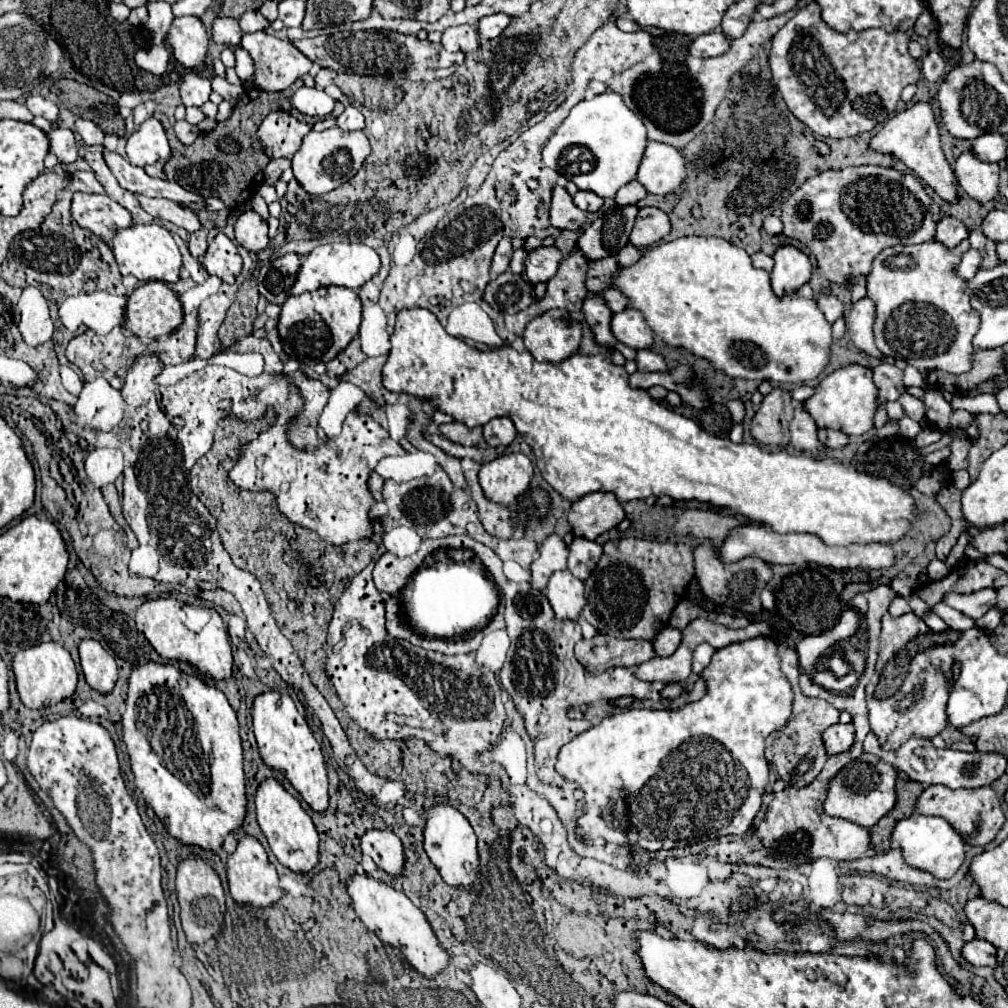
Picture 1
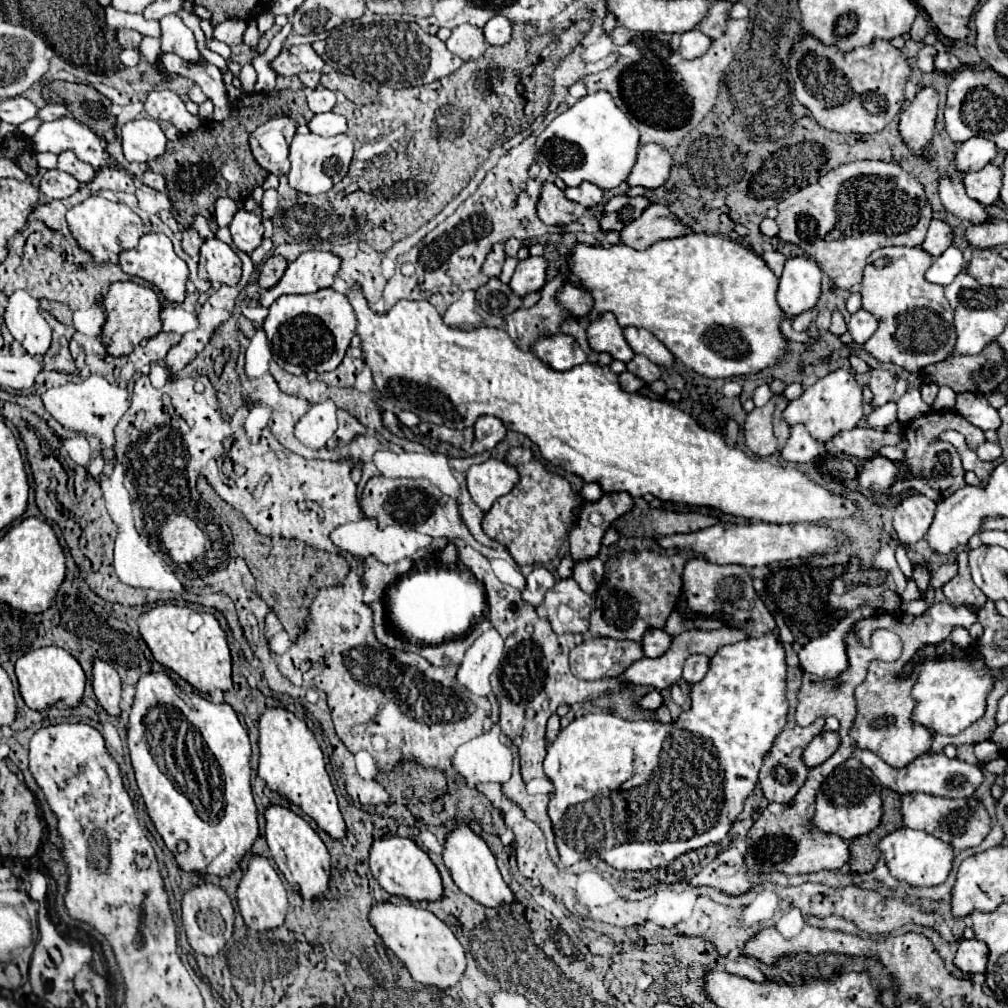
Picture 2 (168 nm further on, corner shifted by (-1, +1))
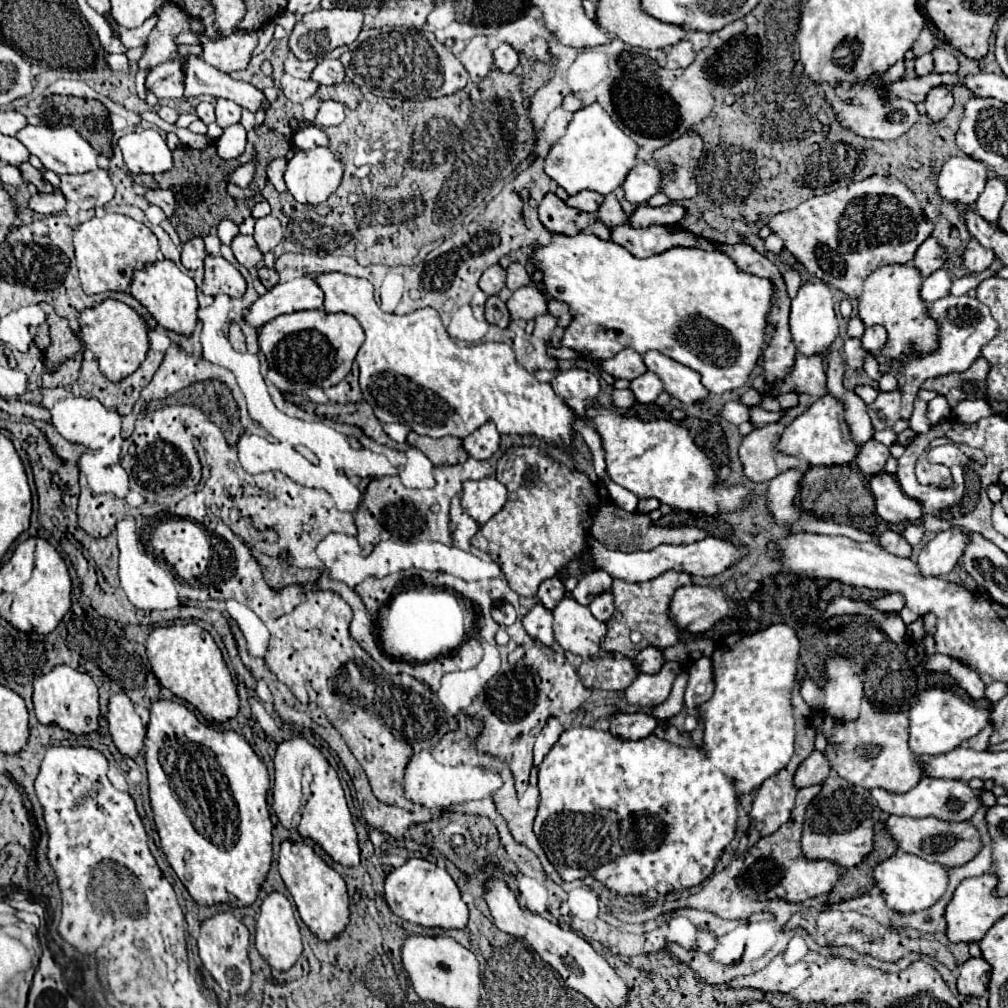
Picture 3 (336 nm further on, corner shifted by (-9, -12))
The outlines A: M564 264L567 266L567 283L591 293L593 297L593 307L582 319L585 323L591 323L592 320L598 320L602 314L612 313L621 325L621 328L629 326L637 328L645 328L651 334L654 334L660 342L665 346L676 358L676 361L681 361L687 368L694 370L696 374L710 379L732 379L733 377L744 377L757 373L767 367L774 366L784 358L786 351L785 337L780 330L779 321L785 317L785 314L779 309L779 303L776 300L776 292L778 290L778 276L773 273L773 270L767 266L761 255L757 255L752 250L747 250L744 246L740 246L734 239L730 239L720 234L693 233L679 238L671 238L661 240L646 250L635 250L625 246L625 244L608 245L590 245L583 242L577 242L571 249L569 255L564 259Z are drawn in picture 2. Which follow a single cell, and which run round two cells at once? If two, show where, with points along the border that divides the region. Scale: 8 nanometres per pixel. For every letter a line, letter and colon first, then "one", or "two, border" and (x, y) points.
A: one

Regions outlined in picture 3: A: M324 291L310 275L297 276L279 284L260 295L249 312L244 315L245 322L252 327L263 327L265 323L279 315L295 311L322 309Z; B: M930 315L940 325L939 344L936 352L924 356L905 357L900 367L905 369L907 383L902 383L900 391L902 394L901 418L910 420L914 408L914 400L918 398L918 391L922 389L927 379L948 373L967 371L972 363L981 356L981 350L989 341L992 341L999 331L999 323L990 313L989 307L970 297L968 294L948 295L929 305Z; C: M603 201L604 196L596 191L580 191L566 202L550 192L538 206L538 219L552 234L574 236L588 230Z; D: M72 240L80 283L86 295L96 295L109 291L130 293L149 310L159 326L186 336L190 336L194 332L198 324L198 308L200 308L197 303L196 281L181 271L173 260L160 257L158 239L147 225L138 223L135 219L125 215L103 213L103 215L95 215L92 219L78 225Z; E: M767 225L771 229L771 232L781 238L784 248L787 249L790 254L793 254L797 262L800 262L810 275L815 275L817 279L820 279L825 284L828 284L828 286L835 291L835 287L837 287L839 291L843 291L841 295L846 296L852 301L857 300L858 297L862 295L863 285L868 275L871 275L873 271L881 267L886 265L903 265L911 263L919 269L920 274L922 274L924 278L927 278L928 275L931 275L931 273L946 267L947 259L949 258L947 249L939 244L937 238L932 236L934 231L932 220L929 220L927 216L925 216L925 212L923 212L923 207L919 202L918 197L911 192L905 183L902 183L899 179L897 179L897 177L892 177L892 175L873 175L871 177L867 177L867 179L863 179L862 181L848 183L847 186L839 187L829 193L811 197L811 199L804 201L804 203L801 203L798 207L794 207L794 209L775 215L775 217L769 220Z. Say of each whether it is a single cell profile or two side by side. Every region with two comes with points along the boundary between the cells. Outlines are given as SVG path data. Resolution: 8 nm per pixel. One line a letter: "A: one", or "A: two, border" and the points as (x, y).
A: one
B: one
C: two, border (565, 203), (580, 210), (594, 215)
D: two, border (159, 256), (157, 260), (149, 262), (133, 272), (129, 285), (130, 292)
E: two, border (931, 236), (916, 249), (911, 262)

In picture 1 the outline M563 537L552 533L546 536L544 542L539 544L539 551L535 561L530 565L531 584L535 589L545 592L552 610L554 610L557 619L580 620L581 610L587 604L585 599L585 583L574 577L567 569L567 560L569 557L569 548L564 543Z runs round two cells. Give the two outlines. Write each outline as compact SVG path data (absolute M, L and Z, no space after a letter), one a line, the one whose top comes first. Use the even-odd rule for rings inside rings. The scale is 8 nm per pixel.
M552 533L546 536L544 542L539 544L539 551L535 561L530 565L531 584L535 589L545 592L550 576L556 571L567 568L569 548L563 537Z
M567 568L550 576L545 594L557 619L580 620L581 610L587 604L585 583L574 577Z

